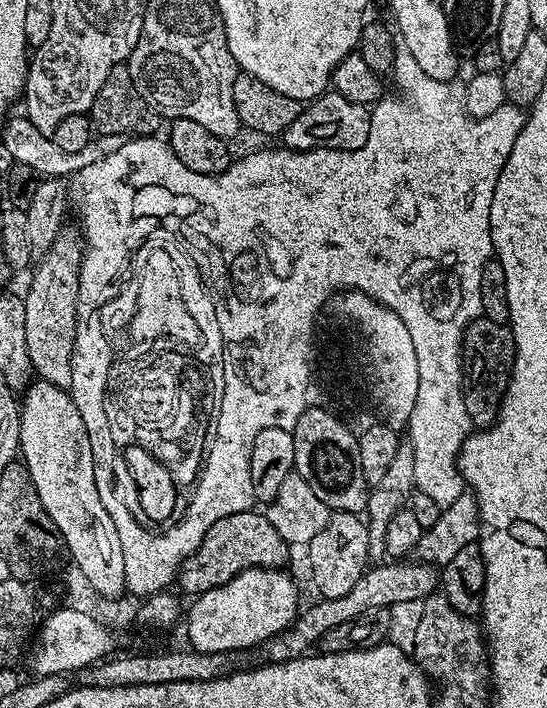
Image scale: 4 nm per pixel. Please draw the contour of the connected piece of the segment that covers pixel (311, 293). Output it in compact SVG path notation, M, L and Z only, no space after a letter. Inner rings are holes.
M400 46L400 47L397 47L397 50L396 50L396 57L395 57L395 58L394 58L394 62L393 62L393 63L392 63L392 70L391 70L391 75L392 75L392 76L393 76L393 77L395 77L395 76L396 76L396 88L397 88L397 90L398 90L398 91L400 91L400 93L398 93L398 94L397 94L397 96L391 96L391 94L388 94L388 95L385 95L385 96L384 96L384 97L383 97L383 98L381 98L381 99L379 99L379 100L377 100L377 101L376 101L376 103L375 103L375 105L374 105L374 107L373 107L373 108L372 108L372 109L371 109L371 114L372 114L372 117L371 117L371 118L370 118L370 138L366 138L366 146L362 146L362 147L361 147L361 148L359 148L359 149L358 149L358 150L354 150L354 151L353 151L353 152L342 152L342 153L338 153L338 152L332 152L332 151L331 151L331 150L329 150L329 149L328 149L328 148L311 148L311 149L310 149L310 151L308 151L308 152L293 152L293 151L292 151L292 149L291 149L291 148L286 148L286 147L283 147L283 146L277 146L277 148L264 148L264 149L262 149L262 150L261 150L261 152L252 152L252 153L250 153L250 154L249 154L249 156L244 156L244 157L242 157L242 158L241 158L241 160L240 160L240 157L239 157L239 158L236 158L236 159L233 159L233 161L232 161L232 164L231 164L231 165L230 165L230 166L229 166L229 167L228 167L228 170L227 170L227 172L223 172L223 173L222 173L222 174L218 174L218 175L217 175L217 176L207 176L207 175L206 175L206 174L198 174L198 173L197 173L197 172L195 172L195 171L194 171L194 170L190 170L190 169L189 169L189 168L187 168L187 167L186 167L186 166L182 166L182 162L178 162L178 154L174 154L174 150L173 150L173 149L172 149L172 148L171 148L171 147L170 147L170 145L169 145L169 144L168 144L168 141L167 141L167 139L164 139L164 138L157 138L157 137L156 137L156 136L138 136L138 137L135 137L135 138L129 138L129 140L128 140L128 141L127 141L127 142L126 142L126 144L125 144L125 145L124 145L124 146L122 146L122 147L121 147L121 149L120 149L120 150L118 150L118 151L117 151L117 152L116 152L116 153L110 153L110 155L108 155L108 156L105 156L105 157L104 157L104 158L102 158L102 160L101 160L101 161L100 161L100 162L94 162L94 163L93 163L93 164L90 164L90 165L88 165L88 166L86 166L86 168L85 168L85 169L82 169L82 170L81 170L81 171L80 171L80 172L78 172L78 173L75 173L75 176L74 176L74 181L75 181L75 180L76 180L76 188L75 188L75 184L74 184L74 208L77 208L77 210L78 210L78 211L80 211L80 224L81 224L81 225L80 225L80 224L79 224L79 227L80 227L80 228L81 228L81 229L82 229L82 240L83 240L83 243L84 243L84 244L85 244L85 245L86 245L86 247L85 247L85 249L84 249L84 257L83 257L83 258L82 258L82 262L81 262L81 263L80 263L80 285L79 285L79 286L78 286L78 302L77 302L77 303L76 303L76 309L77 309L77 310L78 310L78 320L77 320L77 321L76 321L76 341L75 341L75 342L74 342L74 354L73 354L73 355L72 355L72 386L71 386L71 389L70 389L70 395L71 395L71 398L72 398L72 401L74 401L74 403L75 403L75 404L76 404L76 405L77 405L77 406L78 406L78 414L82 414L82 422L86 422L86 430L87 430L87 431L88 431L88 433L89 433L89 434L90 434L90 446L91 446L91 447L92 447L92 453L93 453L93 454L94 454L94 462L95 462L95 463L96 463L96 481L97 481L97 482L98 482L98 494L102 494L102 506L106 506L106 510L107 510L107 511L108 511L108 513L109 513L109 514L110 514L110 518L114 518L114 526L115 526L115 527L116 527L116 529L117 529L117 530L118 530L118 542L122 542L122 554L123 554L123 555L124 555L124 557L125 557L125 558L126 558L126 572L132 572L132 580L136 580L136 588L144 588L144 580L140 580L140 576L144 576L144 568L148 568L148 560L152 560L152 568L156 568L156 584L152 584L152 580L148 580L148 588L154 588L154 589L155 589L155 590L156 590L156 591L157 591L157 592L163 592L163 591L165 591L165 589L167 589L167 588L168 588L168 587L169 587L169 585L168 585L168 583L170 583L170 582L171 582L171 580L172 580L172 583L173 583L173 580L174 580L174 577L175 577L175 576L176 576L176 575L177 575L177 573L179 573L179 571L180 571L180 566L181 566L181 564L183 564L183 562L184 562L184 560L185 560L185 559L186 559L186 557L188 557L188 556L192 556L192 555L193 555L193 554L194 554L194 553L196 553L196 552L197 552L197 551L198 551L198 549L199 549L199 548L200 548L200 543L201 543L201 542L202 542L202 538L206 538L206 534L207 534L207 533L208 533L208 531L209 531L209 530L210 530L210 526L214 526L214 522L218 522L218 518L226 518L226 517L227 517L227 516L229 516L229 515L230 515L230 514L238 514L238 513L239 513L239 512L247 512L247 511L249 511L249 509L251 509L251 508L252 508L252 507L253 507L253 505L255 505L255 504L256 504L256 503L257 503L257 498L256 498L256 495L255 495L255 494L254 494L254 482L250 482L250 454L251 454L251 453L252 453L252 443L253 443L253 442L254 442L254 438L258 438L258 434L262 434L262 433L263 433L263 432L267 432L267 431L269 431L269 430L271 430L271 429L274 429L274 428L286 428L286 429L289 429L289 430L290 430L290 429L292 429L292 428L293 428L293 426L295 426L295 424L296 424L296 423L297 423L297 422L298 422L298 418L302 418L302 414L303 414L303 413L304 413L304 409L305 409L305 408L307 408L307 407L309 407L309 404L310 404L310 400L307 400L307 398L306 398L306 397L304 397L304 396L299 396L299 394L298 394L298 393L296 393L296 392L288 392L288 376L292 376L292 375L294 375L294 374L295 374L295 372L296 372L296 368L300 368L300 367L302 367L302 366L303 366L303 364L304 364L304 363L306 363L306 362L307 362L307 360L308 360L308 351L310 351L310 350L311 350L311 348L312 348L312 331L314 331L314 330L315 330L315 332L316 332L316 331L317 331L317 328L318 328L318 325L317 325L317 326L316 326L316 315L318 315L318 314L319 314L319 312L320 312L320 307L322 307L322 306L323 306L323 304L324 304L324 303L326 303L326 302L327 302L327 300L328 300L328 295L330 295L330 294L331 294L331 292L332 292L332 291L334 291L334 292L333 292L333 293L335 293L335 292L336 292L336 291L337 291L337 290L355 290L355 288L363 288L363 287L364 287L364 288L366 288L366 289L367 289L367 290L368 290L368 291L370 291L370 292L373 292L373 293L375 293L375 294L376 294L376 295L377 295L377 296L380 296L380 299L382 299L382 300L386 300L386 301L387 301L387 302L388 302L388 304L392 304L392 307L394 307L394 308L396 308L396 310L397 310L397 312L400 312L400 315L402 315L402 317L404 317L404 320L406 320L406 321L407 321L407 324L408 324L408 327L409 327L409 328L411 328L411 329L412 329L412 328L418 328L418 326L422 326L422 328L418 328L418 330L432 330L432 332L434 332L434 346L438 346L438 350L436 350L436 352L438 352L438 370L436 370L436 380L438 380L438 384L436 384L436 386L430 386L430 380L432 380L432 378L430 378L430 372L426 372L426 374L424 374L424 376L426 376L426 378L424 378L424 380L422 380L422 386L424 386L424 388L422 388L422 390L420 390L420 395L419 395L419 403L418 403L418 404L417 404L417 405L416 405L416 412L415 412L415 415L414 415L414 417L413 417L413 419L412 419L412 428L413 428L413 429L412 429L412 433L413 433L413 439L412 439L412 441L411 441L411 442L412 442L412 445L413 445L413 446L414 446L414 482L415 482L415 483L416 483L416 487L417 487L417 489L418 489L418 490L419 490L419 491L420 491L420 492L421 492L421 493L422 493L422 494L427 494L427 495L428 495L428 497L430 497L430 498L434 498L434 502L438 502L438 503L439 503L439 504L441 504L441 506L447 506L447 505L449 505L449 504L452 504L452 503L454 503L454 502L455 502L455 500L457 500L457 499L458 499L458 497L459 497L459 496L461 496L461 495L462 495L462 493L464 493L464 492L465 492L465 491L466 491L466 485L465 485L465 482L464 482L464 476L463 476L463 475L462 475L462 473L461 473L461 472L460 472L460 469L459 469L459 467L458 467L458 461L459 461L459 458L460 458L460 448L461 448L461 447L462 447L462 446L463 446L463 444L464 444L464 442L465 442L465 440L467 440L467 439L468 439L468 437L469 437L469 435L470 435L470 433L471 433L471 432L472 432L472 431L473 431L473 428L474 428L474 425L473 425L473 422L472 422L472 420L471 420L471 418L469 418L469 417L468 417L468 415L467 415L467 414L466 414L466 406L465 406L465 405L464 405L464 393L465 393L465 389L458 389L458 387L457 387L457 373L458 373L458 371L459 371L459 370L460 370L460 343L459 343L459 339L460 339L460 329L462 329L462 328L463 328L463 324L464 324L464 321L466 321L466 320L468 320L468 319L471 319L471 317L472 317L472 316L474 316L474 317L476 317L476 318L477 318L477 319L481 319L481 316L482 316L482 313L483 313L483 311L484 311L484 307L483 307L483 306L482 306L482 294L481 294L481 293L480 293L480 291L481 291L481 290L482 290L482 270L483 270L483 269L484 269L484 268L485 268L485 266L487 266L487 264L488 264L488 262L489 262L489 260L491 260L491 259L493 259L493 256L494 256L494 253L493 253L493 250L492 250L492 235L491 235L491 234L490 234L490 202L494 202L494 186L498 186L498 178L499 178L499 177L500 177L500 175L501 175L501 174L502 174L502 166L506 166L506 158L510 158L510 150L514 150L514 142L518 142L518 134L519 134L519 133L520 133L520 131L521 131L521 130L522 130L522 126L523 126L523 125L524 125L524 121L525 121L525 119L526 119L526 112L525 112L525 109L523 109L523 108L518 108L518 107L516 107L516 105L515 105L515 104L509 104L509 103L507 103L507 102L506 102L506 103L504 103L504 104L503 104L503 105L502 105L502 107L500 107L500 108L499 108L499 109L498 109L498 110L494 110L494 114L490 114L490 115L489 115L489 116L487 116L487 117L486 117L486 118L478 118L478 119L477 119L477 120L475 120L475 118L474 118L474 117L472 117L472 116L470 116L470 115L468 115L468 113L467 113L467 112L465 112L465 111L464 111L464 84L463 84L463 83L460 83L460 82L453 82L453 81L450 81L450 80L435 80L435 79L434 79L434 78L430 78L430 77L429 77L429 76L428 76L428 75L426 75L426 74L425 74L425 72L423 72L423 70L421 70L421 69L420 69L420 68L419 68L419 66L418 66L418 62L414 62L414 54L410 54L410 50L406 50L406 49L405 49L405 48L403 48L403 46ZM172 274L174 274L174 278L176 278L176 284L178 284L178 298L180 298L180 302L178 302L178 308L176 308L176 310L172 310ZM172 312L184 312L184 314L186 314L186 316L188 316L188 320L190 320L190 328L188 328L188 330L182 330L182 332L172 332ZM174 360L192 360L192 366L194 366L194 368L176 368L176 364L174 364ZM186 410L192 410L192 412L190 412L190 414L194 414L194 416L196 416L196 418L200 418L200 420L196 420L196 424L198 424L198 422L200 422L200 424L202 424L202 452L186 452L186 434L188 434L188 432L186 432L186 424L184 424L184 422L186 422ZM143 464L148 464L148 465L150 465L150 474L142 474L142 476L136 476L136 475L138 475L138 474L139 474L139 472L140 472L140 467L142 467L142 466L143 466ZM160 464L168 464L168 468L176 468L176 472L160 472ZM152 476L168 476L168 480L160 480L160 484L156 484L156 488L172 488L172 484L176 484L176 488L196 488L196 496L192 496L192 508L190 508L190 509L189 509L189 511L188 511L188 516L186 516L186 517L185 517L185 520L184 520L184 523L183 523L183 524L180 524L180 528L175 528L175 531L173 531L173 532L164 532L164 536L156 536L156 540L148 540L148 532L144 532L144 540L140 540L140 532L136 532L136 544L132 544L132 548L128 548L128 540L124 540L124 520L128 520L128 508L124 508L124 504L120 504L120 492L124 492L124 496L128 496L128 492L148 492L148 496L152 496Z

